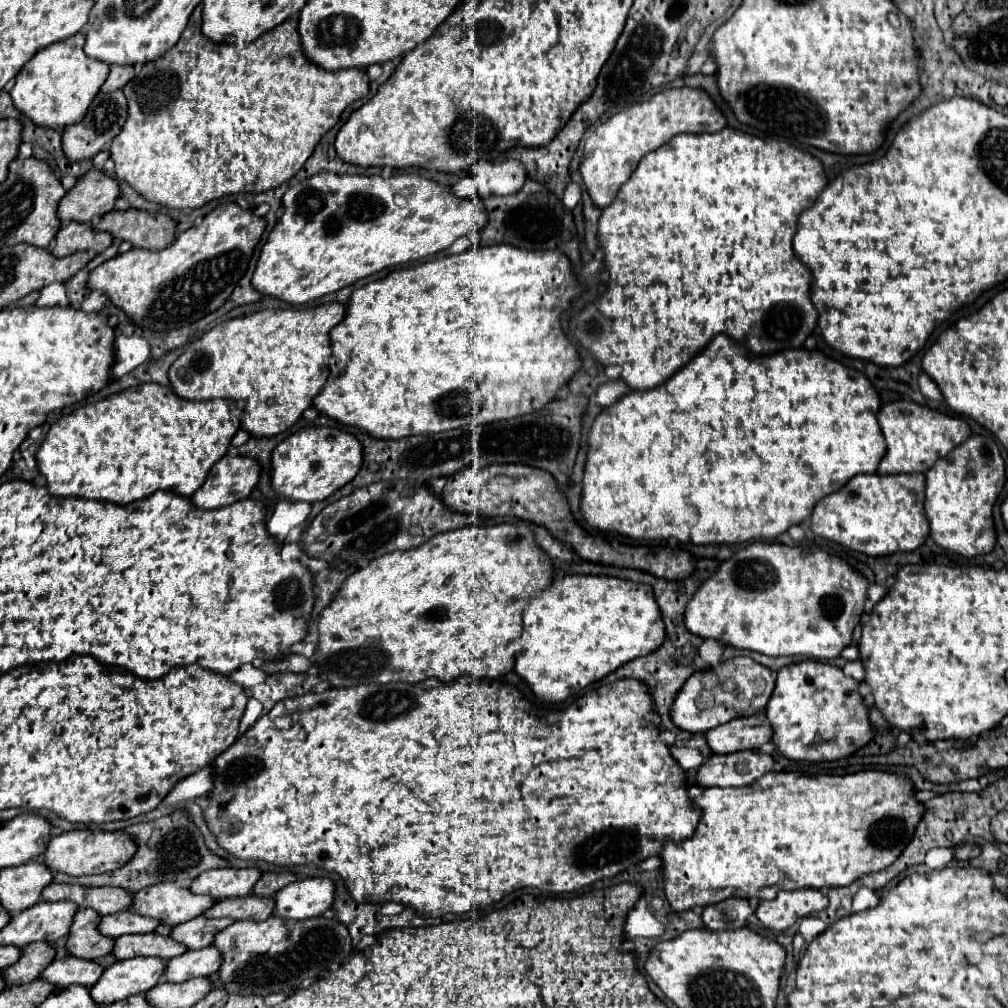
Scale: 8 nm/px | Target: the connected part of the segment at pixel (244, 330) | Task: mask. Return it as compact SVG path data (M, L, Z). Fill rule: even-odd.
M324 303L324 305L316 305L316 307L306 307L306 309L268 309L268 311L258 311L246 317L238 317L238 319L230 319L226 323L216 325L212 331L208 331L206 335L200 337L200 351L184 351L170 367L168 377L170 377L170 385L174 389L174 393L182 399L190 399L190 401L204 401L204 399L230 399L236 403L244 403L242 409L242 423L240 429L244 429L246 433L250 433L252 437L272 437L278 435L286 429L290 429L302 415L304 409L308 409L312 405L312 399L322 391L326 377L328 377L328 361L330 361L330 329L334 329L340 321L344 319L344 305L340 303Z

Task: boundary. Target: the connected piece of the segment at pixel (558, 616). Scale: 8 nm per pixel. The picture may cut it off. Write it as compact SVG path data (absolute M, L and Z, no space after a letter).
M566 575L540 591L524 611L524 627L514 671L530 687L536 699L544 703L562 703L624 663L656 651L662 641L664 623L652 595L652 587L604 575Z

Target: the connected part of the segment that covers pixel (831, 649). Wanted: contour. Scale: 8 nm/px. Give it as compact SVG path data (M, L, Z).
M752 543L720 563L718 571L706 579L684 611L684 625L702 639L716 639L736 649L758 651L768 657L804 655L810 659L834 659L852 641L852 631L866 603L868 581L846 561L824 551L804 551L782 543Z

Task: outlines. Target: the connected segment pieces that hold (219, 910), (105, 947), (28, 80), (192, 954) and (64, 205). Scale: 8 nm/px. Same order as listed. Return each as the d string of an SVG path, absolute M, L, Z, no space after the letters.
M246 895L240 899L224 899L214 903L204 917L230 917L230 919L250 919L250 921L264 921L272 915L272 897L260 899L258 895Z
M82 909L74 915L74 921L70 925L68 939L66 939L66 951L72 957L98 959L112 951L114 939L108 939L96 931L98 919L100 915L96 915L96 911L92 909Z
M76 33L72 39L52 43L52 47L40 49L16 75L16 83L10 91L14 107L34 125L44 129L64 129L84 119L86 109L100 91L110 67L88 59L82 47L84 33Z
M204 947L198 951L186 951L166 963L164 977L172 983L182 983L194 977L208 977L220 967L220 953L214 947Z
M88 171L78 183L60 199L58 219L62 223L88 223L96 215L102 217L114 209L118 197L118 183L102 171Z

